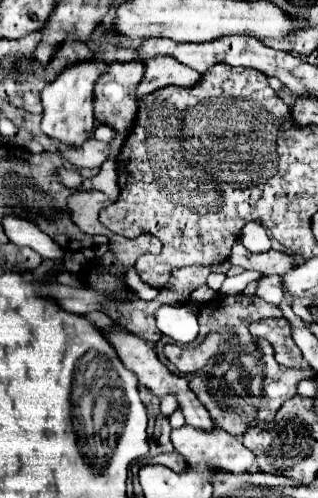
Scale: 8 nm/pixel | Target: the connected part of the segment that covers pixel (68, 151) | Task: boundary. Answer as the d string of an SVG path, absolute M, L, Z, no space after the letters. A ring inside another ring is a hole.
M50 139L56 149L76 167L100 167L110 155L116 155L118 151L112 151L108 147L108 143L100 143L96 139L88 139L86 143L82 143L80 147L78 145L64 145L64 143L58 143L58 139Z

